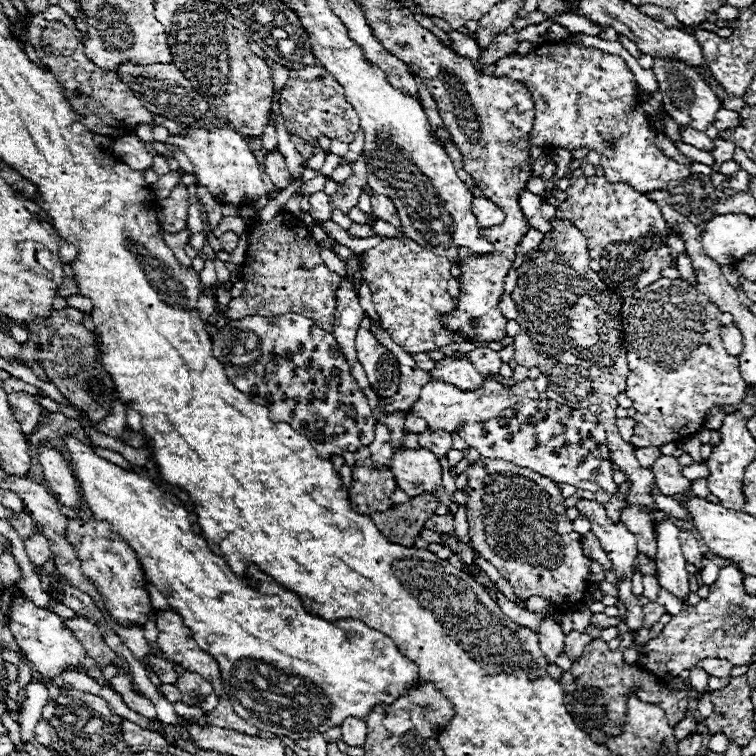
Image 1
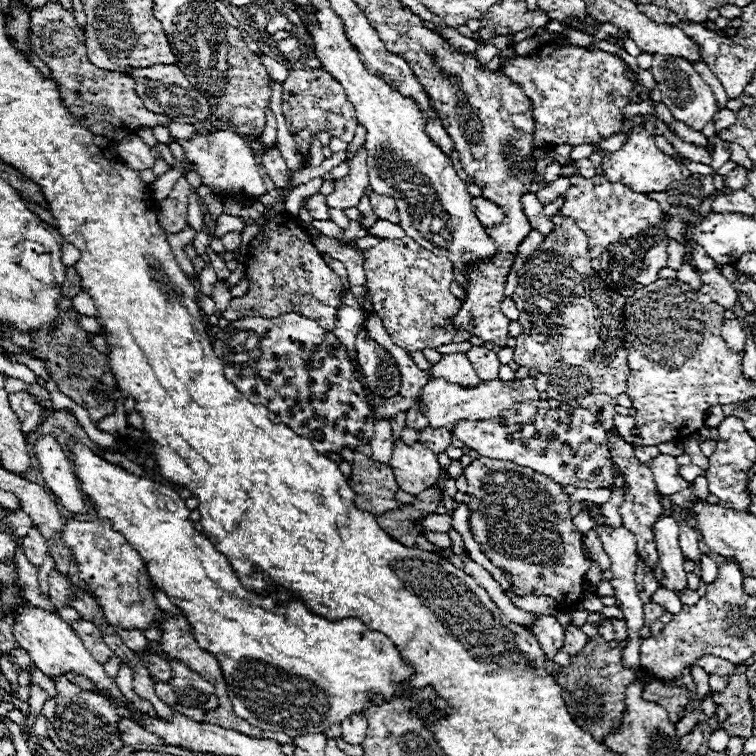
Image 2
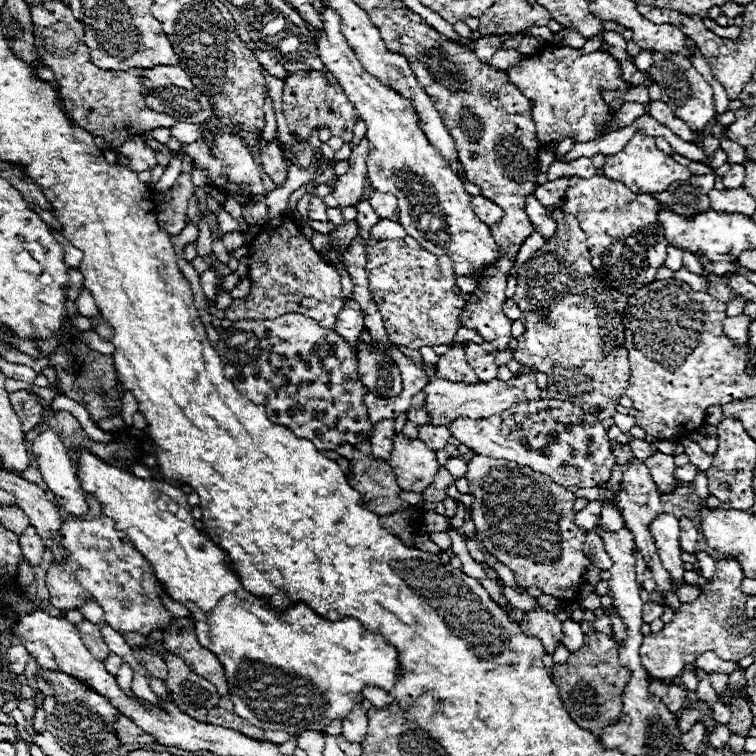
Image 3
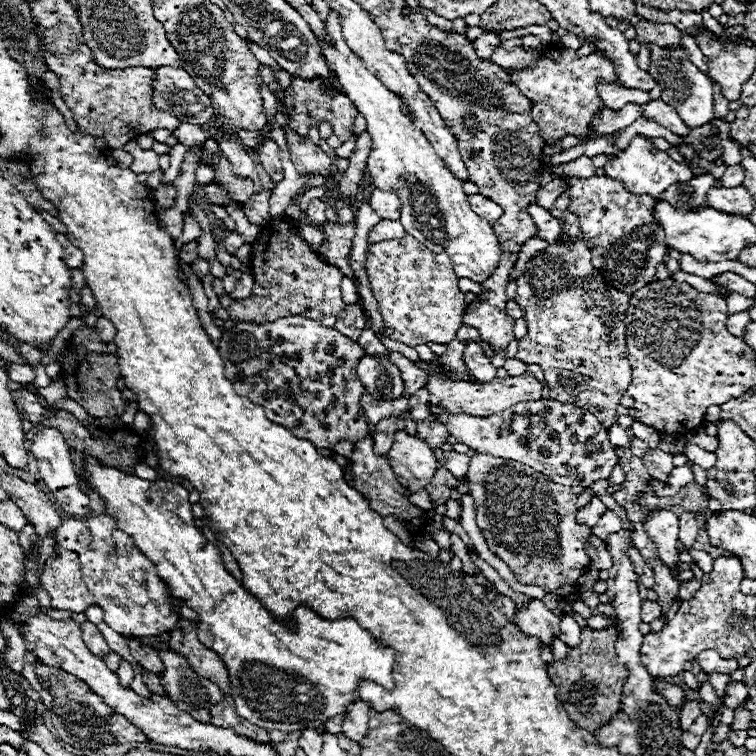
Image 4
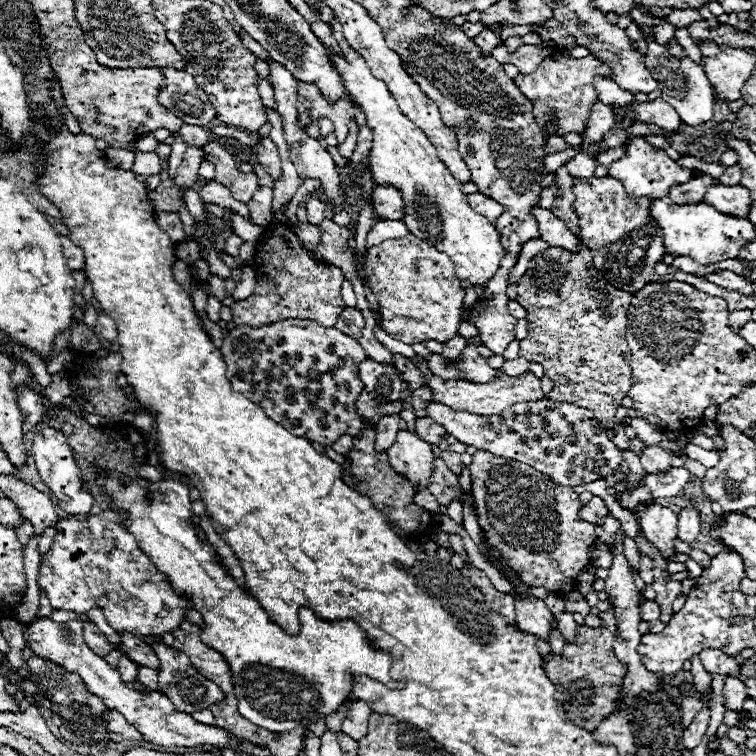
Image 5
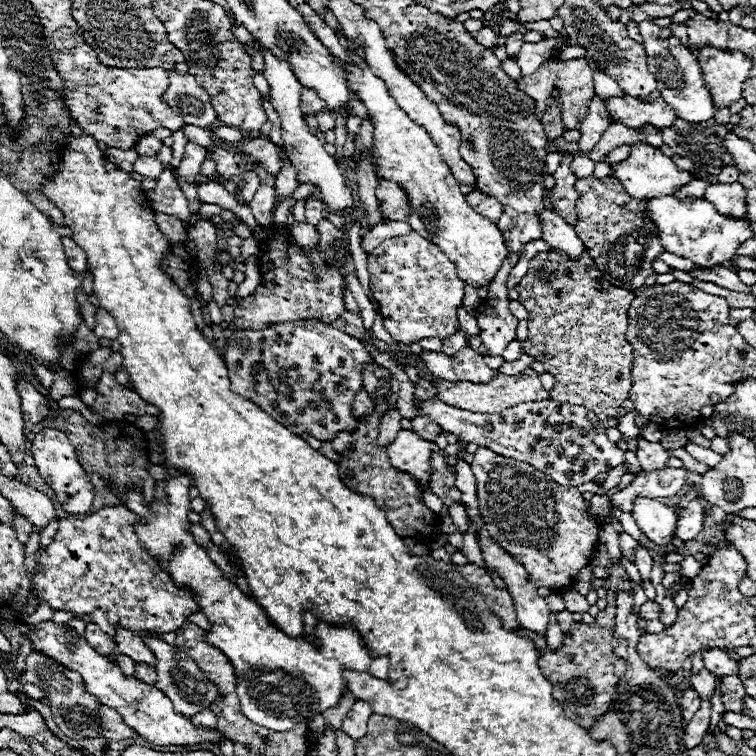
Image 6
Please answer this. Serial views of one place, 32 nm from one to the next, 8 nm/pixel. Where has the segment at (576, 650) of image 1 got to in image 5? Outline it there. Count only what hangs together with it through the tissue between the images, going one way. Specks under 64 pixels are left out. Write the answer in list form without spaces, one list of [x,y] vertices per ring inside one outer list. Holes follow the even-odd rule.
[[[562,612],[562,614],[558,614],[558,628],[560,628],[560,632],[562,632],[562,638],[566,640],[566,642],[576,642],[576,622],[574,622],[574,618],[572,618],[572,614],[570,612]]]

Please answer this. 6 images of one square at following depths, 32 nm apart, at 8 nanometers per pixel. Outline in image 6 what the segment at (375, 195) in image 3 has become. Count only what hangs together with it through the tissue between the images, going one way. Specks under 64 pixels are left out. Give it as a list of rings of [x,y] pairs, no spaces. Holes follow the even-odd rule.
[[[380,182],[376,190],[376,198],[380,202],[382,214],[386,214],[388,220],[406,220],[408,212],[408,198],[404,190],[394,182]]]

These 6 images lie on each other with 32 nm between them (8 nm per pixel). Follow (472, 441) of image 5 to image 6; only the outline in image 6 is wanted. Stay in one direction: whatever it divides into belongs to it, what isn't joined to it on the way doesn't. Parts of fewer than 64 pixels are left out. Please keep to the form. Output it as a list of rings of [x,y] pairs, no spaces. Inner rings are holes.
[[[436,398],[422,402],[422,414],[438,422],[440,428],[454,434],[460,442],[488,448],[504,458],[530,462],[536,470],[550,474],[562,486],[580,486],[592,482],[598,474],[606,474],[624,460],[624,452],[606,438],[606,428],[596,414],[584,406],[566,402],[524,402],[500,414],[474,414],[452,408]],[[508,430],[516,440],[508,440]]]

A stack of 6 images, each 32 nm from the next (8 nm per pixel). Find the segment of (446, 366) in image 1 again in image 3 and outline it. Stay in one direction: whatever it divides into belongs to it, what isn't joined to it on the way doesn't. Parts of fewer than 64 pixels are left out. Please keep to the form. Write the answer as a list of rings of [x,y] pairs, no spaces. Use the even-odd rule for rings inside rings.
[[[460,344],[454,346],[454,350],[440,356],[438,364],[434,366],[434,374],[438,374],[438,378],[454,378],[454,382],[478,382],[478,376],[466,362],[464,350],[460,348]]]

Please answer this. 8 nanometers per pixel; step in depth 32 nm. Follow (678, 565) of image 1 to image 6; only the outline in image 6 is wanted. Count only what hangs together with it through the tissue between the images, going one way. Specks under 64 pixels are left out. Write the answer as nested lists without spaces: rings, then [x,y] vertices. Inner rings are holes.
[[[638,498],[632,516],[638,528],[658,546],[670,546],[676,536],[676,512],[658,500]]]

